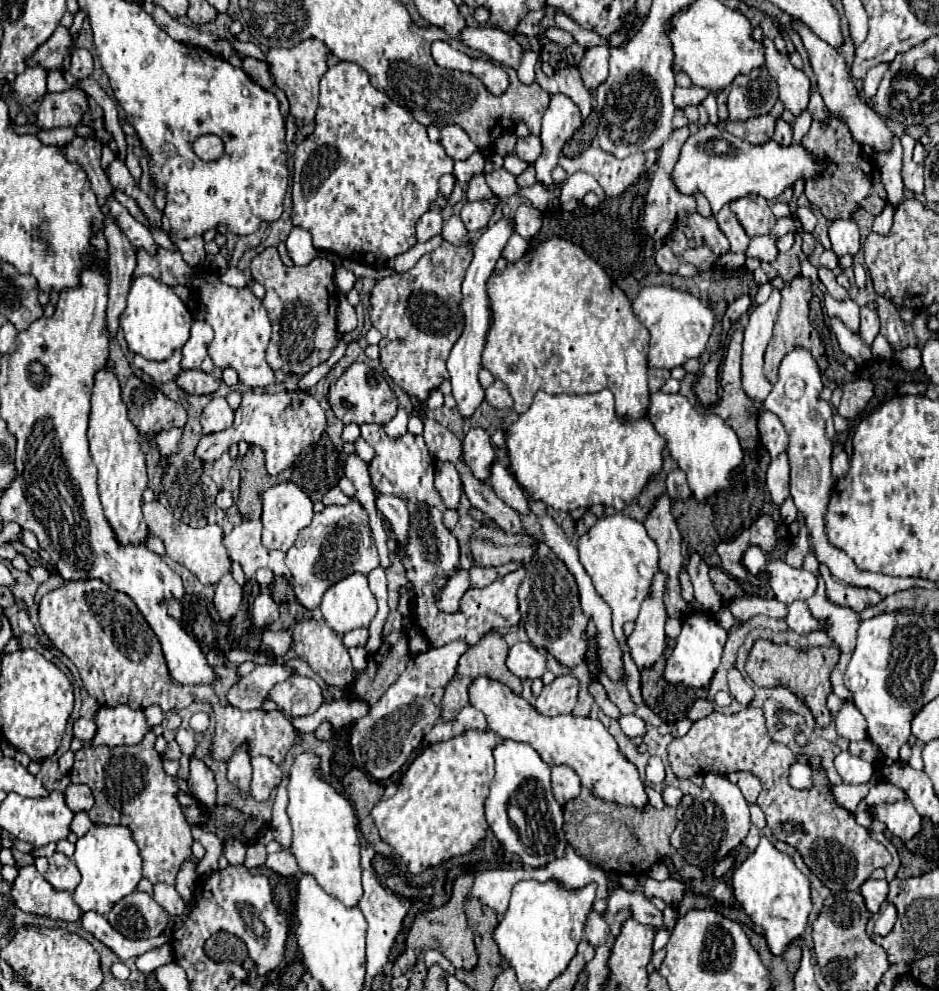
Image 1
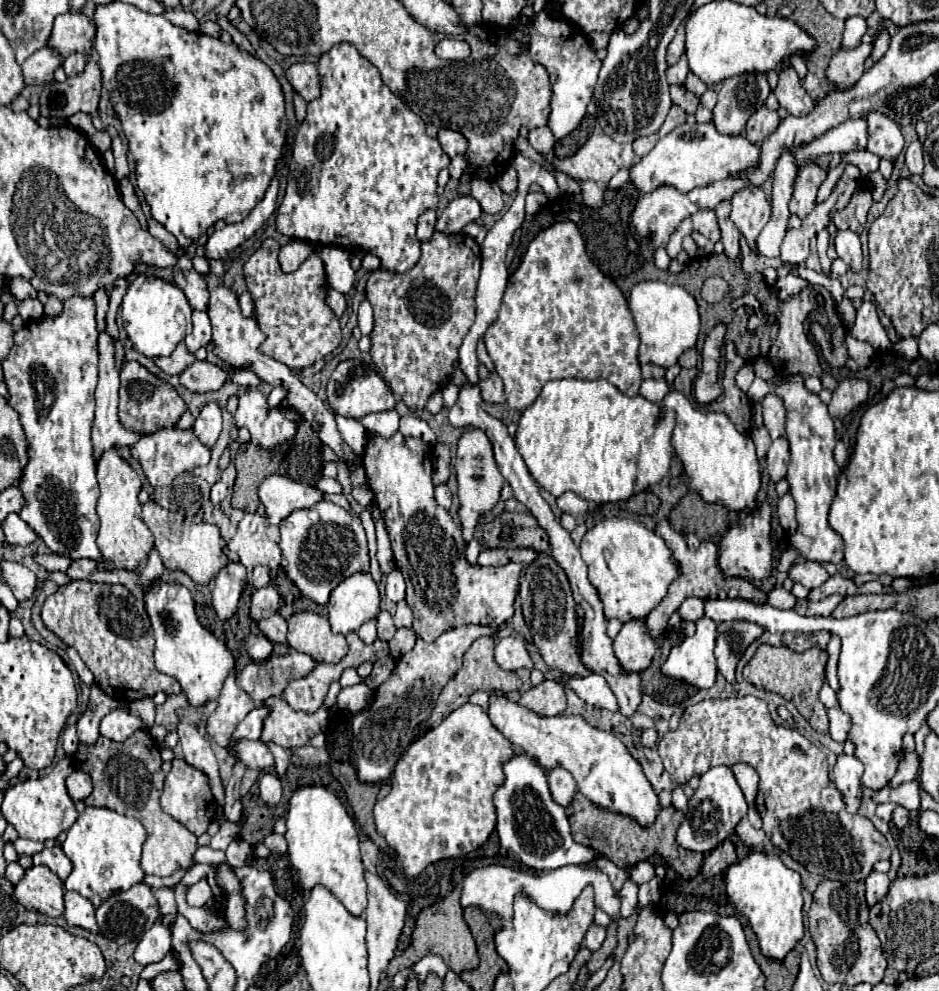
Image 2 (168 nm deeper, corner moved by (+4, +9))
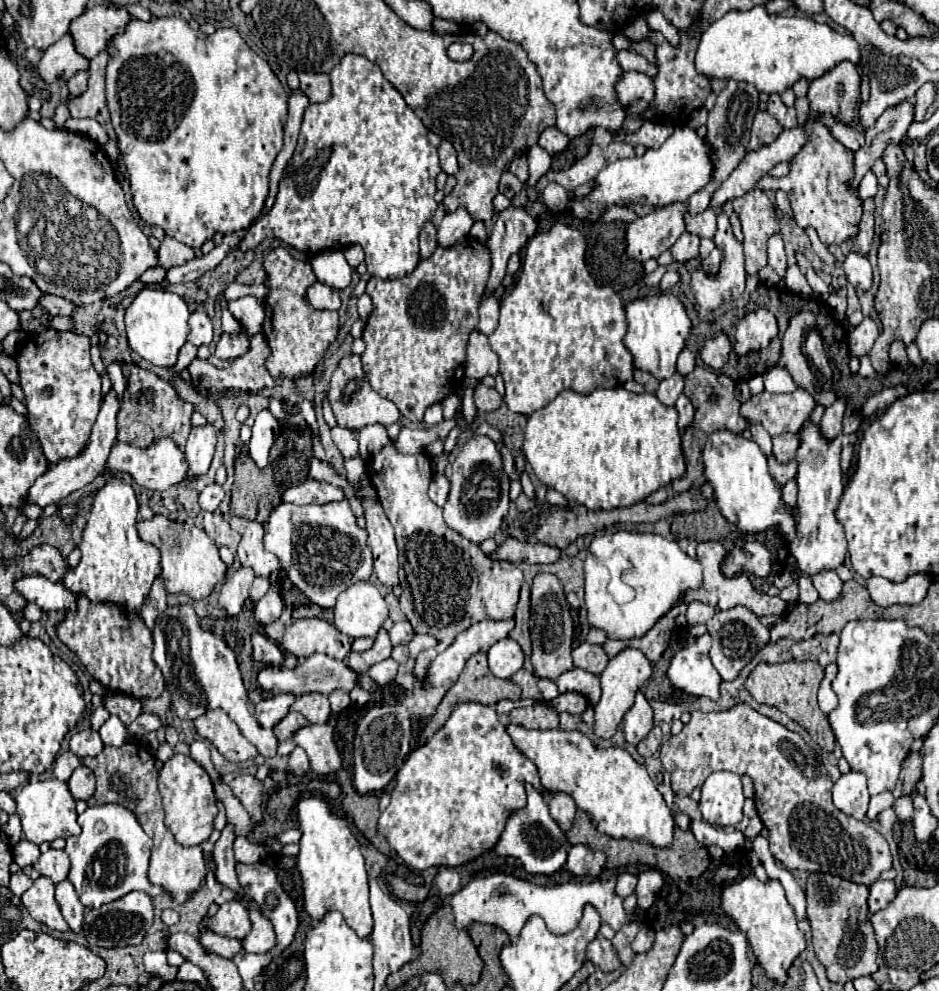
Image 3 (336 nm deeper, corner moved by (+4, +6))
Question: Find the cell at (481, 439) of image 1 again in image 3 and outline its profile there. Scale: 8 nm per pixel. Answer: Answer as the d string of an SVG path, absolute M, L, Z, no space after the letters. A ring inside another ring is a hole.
M489 437L469 439L453 461L451 491L443 507L445 523L471 543L481 543L497 533L509 511L509 477L503 471L501 455Z

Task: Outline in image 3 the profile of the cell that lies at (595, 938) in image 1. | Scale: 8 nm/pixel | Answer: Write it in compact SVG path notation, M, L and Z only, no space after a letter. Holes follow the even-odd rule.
M597 935L589 945L587 945L587 959L599 967L601 971L613 971L619 967L619 959L617 959L617 953L611 945L609 939Z

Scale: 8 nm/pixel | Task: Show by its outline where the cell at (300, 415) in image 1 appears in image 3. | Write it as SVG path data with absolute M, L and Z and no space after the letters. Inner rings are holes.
M169 437L155 439L145 449L139 449L139 447L129 445L129 443L117 443L111 449L109 461L105 465L105 473L111 473L111 471L125 471L141 487L147 487L147 489L153 489L153 491L165 491L171 485L177 485L177 483L181 483L187 477L187 459L185 459L183 451Z

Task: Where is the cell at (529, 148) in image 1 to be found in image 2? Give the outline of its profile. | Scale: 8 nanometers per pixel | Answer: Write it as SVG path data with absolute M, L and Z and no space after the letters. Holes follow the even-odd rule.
M547 126L531 130L529 136L527 136L527 140L529 140L529 144L531 144L537 152L541 152L541 154L549 154L549 152L553 150L555 142L557 142L555 136L553 136L553 132L551 132Z

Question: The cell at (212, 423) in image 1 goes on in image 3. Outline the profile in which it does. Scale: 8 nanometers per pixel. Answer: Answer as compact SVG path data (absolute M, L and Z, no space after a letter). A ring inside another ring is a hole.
M211 423L191 429L185 447L185 457L189 461L189 471L187 471L189 479L207 473L215 453L215 445L217 445L217 431Z

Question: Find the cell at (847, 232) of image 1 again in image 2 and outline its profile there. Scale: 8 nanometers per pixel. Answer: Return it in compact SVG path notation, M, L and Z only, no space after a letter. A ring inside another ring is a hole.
M839 230L837 238L835 238L835 248L837 248L839 258L849 266L851 272L861 272L863 252L861 252L859 236L855 236L855 232Z

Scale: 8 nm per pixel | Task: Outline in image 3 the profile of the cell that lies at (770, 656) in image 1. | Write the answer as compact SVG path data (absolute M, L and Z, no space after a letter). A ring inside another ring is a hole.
M785 661L785 663L759 663L751 675L745 681L745 689L751 693L751 697L757 703L767 703L775 705L783 713L787 713L791 719L795 719L799 725L807 729L807 733L821 745L825 751L833 751L835 747L835 737L829 725L829 719L825 713L819 711L817 707L817 689L819 683L823 681L823 669L817 661Z

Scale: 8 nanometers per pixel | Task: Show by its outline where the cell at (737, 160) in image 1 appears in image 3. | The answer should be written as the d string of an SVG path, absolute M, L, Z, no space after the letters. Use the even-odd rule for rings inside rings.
M679 125L659 149L647 149L643 157L619 159L607 165L595 179L597 187L585 199L571 201L569 207L575 217L597 221L603 209L609 205L627 205L639 201L643 205L659 207L673 201L687 201L695 191L701 191L711 181L715 171L711 163L711 151L715 151L711 143L699 137L695 129Z

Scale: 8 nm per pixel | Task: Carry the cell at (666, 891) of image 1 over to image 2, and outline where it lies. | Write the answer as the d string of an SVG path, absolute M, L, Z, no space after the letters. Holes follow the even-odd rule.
M639 862L631 868L631 874L629 878L635 882L635 884L643 884L643 882L649 882L651 878L655 878L655 870L649 862Z

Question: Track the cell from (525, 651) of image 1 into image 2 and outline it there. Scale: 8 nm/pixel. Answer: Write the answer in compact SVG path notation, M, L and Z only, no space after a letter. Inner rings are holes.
M507 636L507 638L497 640L495 662L503 670L509 670L509 672L533 666L533 662L529 658L529 652L527 652L527 646L525 646L523 638L519 638L519 636Z

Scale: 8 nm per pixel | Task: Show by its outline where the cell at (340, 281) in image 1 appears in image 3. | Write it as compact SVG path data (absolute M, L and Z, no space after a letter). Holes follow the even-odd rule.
M459 207L453 213L447 213L437 229L437 241L441 247L451 247L463 237L469 235L469 229L473 225L473 219L469 217L469 211L465 207Z

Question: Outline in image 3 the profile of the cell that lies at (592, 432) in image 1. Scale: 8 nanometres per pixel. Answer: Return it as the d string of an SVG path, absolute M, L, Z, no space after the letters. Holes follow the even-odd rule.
M623 387L595 389L587 395L569 389L561 391L551 403L529 417L523 453L541 483L593 511L629 507L685 473L677 409L659 403L653 393L635 395Z

